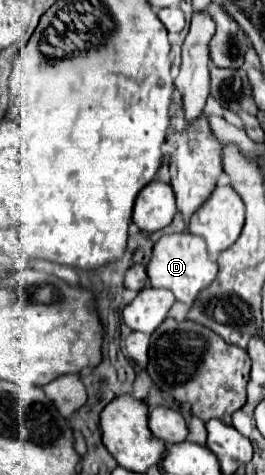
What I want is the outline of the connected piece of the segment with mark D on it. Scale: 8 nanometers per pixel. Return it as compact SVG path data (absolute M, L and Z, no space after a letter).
M174 233L174 235L162 235L160 241L154 245L152 259L148 263L148 277L152 287L168 289L174 293L176 301L182 301L186 305L192 305L198 297L198 293L208 287L218 273L216 261L212 261L206 253L204 241L190 233Z

